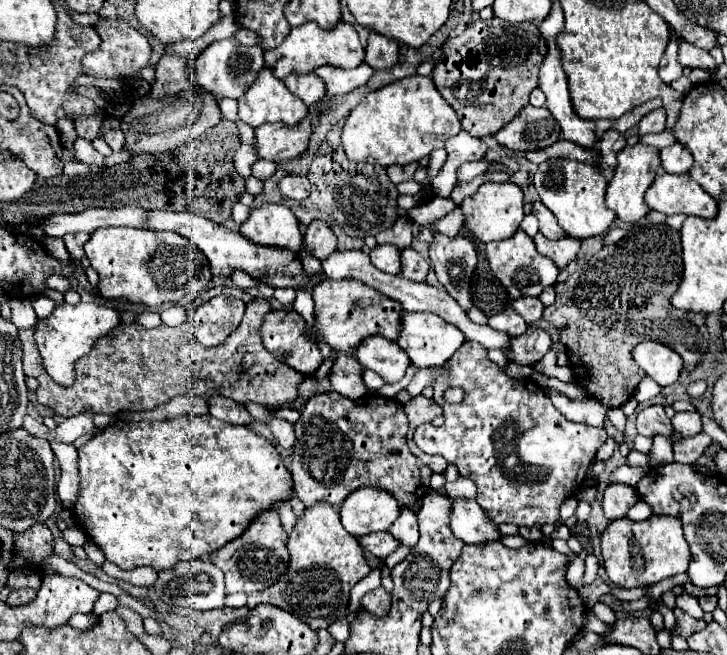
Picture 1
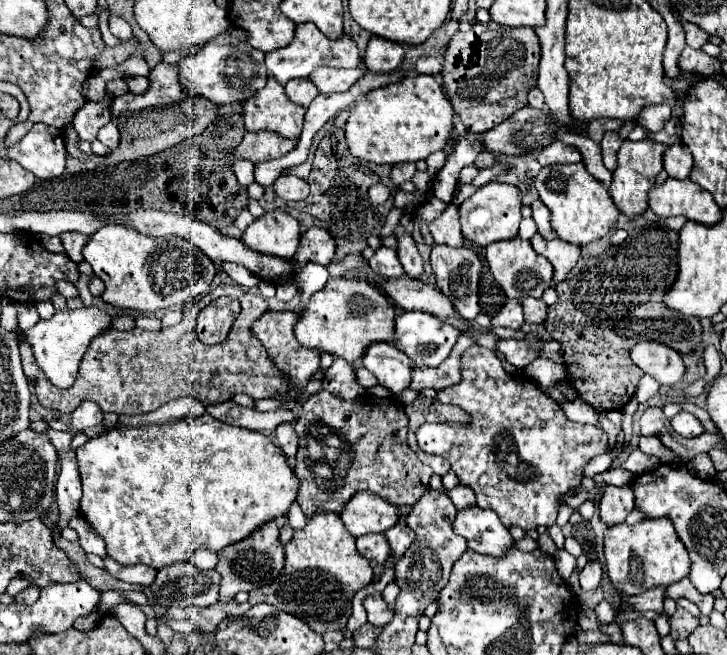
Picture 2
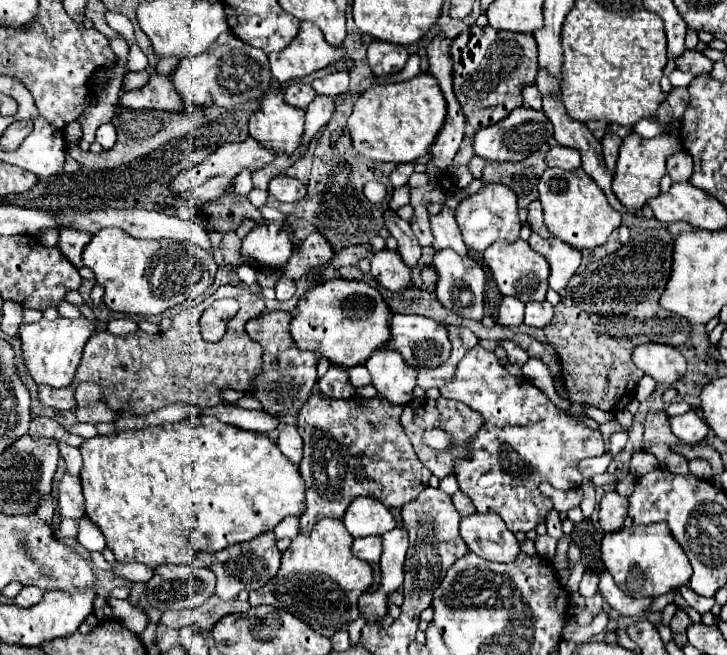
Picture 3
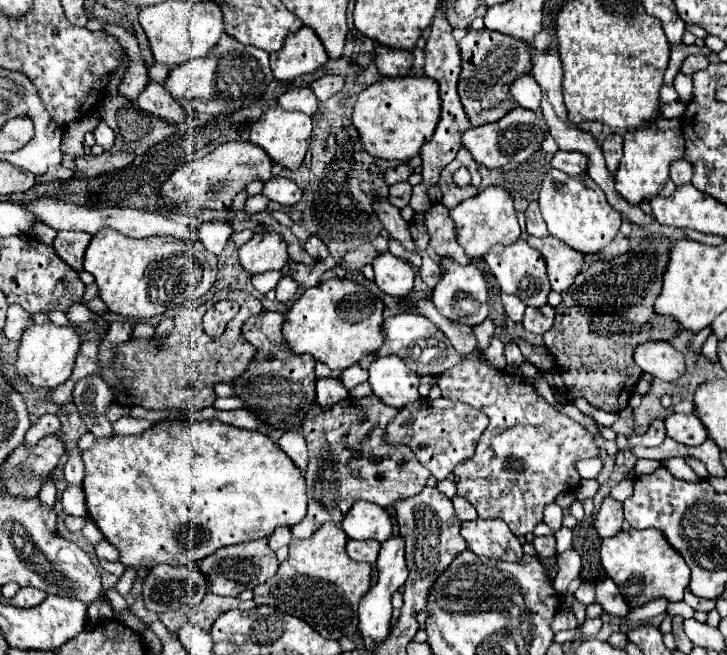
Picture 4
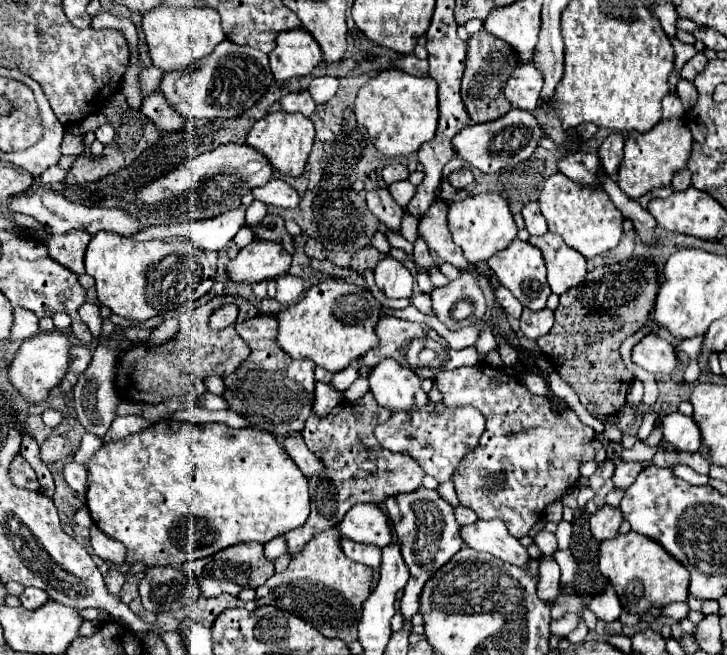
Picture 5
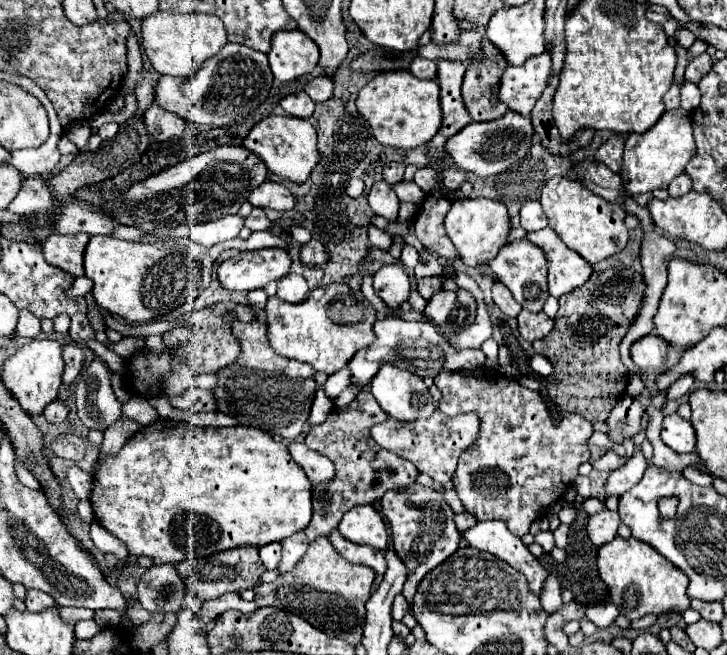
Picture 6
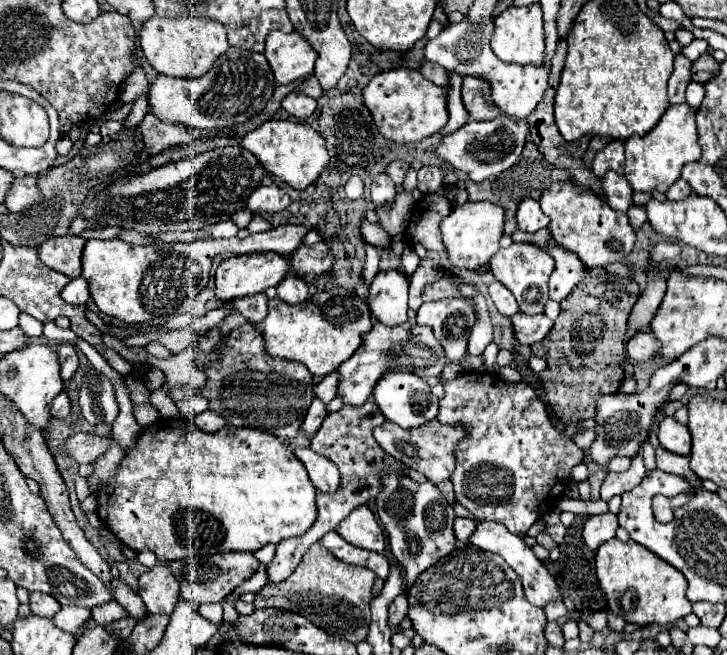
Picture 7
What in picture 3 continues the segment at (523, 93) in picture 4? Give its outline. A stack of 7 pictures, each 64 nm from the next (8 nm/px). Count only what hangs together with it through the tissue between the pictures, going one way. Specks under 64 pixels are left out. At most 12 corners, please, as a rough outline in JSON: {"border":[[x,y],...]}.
{"border":[[534,84],[522,88],[526,108],[540,110],[542,96]]}

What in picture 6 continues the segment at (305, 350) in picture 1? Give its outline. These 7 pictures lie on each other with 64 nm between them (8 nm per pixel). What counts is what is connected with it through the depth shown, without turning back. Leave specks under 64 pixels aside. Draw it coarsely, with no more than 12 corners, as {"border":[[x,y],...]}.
{"border":[[258,320],[232,324],[240,356],[216,374],[218,412],[298,438],[312,368],[276,356]]}

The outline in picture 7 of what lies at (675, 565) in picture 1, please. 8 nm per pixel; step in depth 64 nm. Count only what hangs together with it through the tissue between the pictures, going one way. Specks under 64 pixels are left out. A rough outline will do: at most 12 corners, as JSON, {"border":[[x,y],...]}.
{"border":[[612,538],[596,550],[608,608],[626,622],[692,612],[676,568]]}

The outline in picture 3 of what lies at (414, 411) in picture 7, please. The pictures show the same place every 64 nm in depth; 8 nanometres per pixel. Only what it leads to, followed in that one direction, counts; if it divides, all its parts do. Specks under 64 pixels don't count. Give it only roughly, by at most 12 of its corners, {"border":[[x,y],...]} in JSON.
{"border":[[380,348],[366,360],[372,386],[390,404],[414,398],[416,368]]}

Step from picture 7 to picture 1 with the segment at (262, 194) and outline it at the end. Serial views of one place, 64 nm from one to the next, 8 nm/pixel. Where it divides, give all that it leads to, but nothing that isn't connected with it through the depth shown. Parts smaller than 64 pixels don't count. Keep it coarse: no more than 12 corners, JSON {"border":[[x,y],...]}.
{"border":[[284,176],[278,184],[282,196],[306,200],[310,182],[306,176]]}

